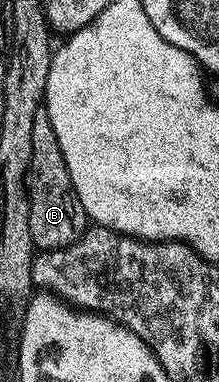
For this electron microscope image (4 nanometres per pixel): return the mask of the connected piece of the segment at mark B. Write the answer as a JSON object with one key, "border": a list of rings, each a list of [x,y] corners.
{"border":[[[45,108],[36,111],[32,126],[32,159],[26,178],[26,190],[30,196],[28,227],[32,231],[35,250],[63,249],[86,232],[88,218],[76,195],[76,187],[72,187],[72,175],[68,175],[64,151],[60,151],[60,139],[56,139],[56,131],[52,131],[50,116],[46,114]]]}

